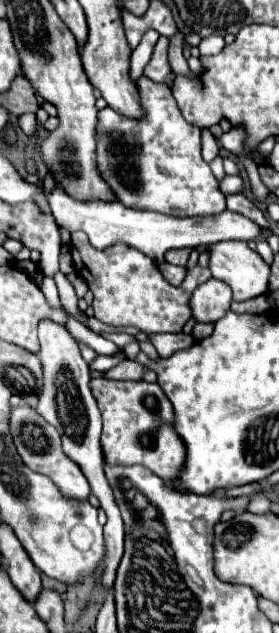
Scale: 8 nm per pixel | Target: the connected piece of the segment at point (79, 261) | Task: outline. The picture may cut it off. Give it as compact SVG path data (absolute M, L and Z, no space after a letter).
M82 232L72 234L72 256L76 272L86 280L88 288L94 292L94 316L110 326L126 328L136 326L146 334L158 332L182 332L184 324L192 318L190 297L200 284L211 278L208 268L199 265L187 271L193 278L185 279L181 286L170 286L160 274L158 266L138 250L116 244L104 252L98 252L90 246L88 238Z

